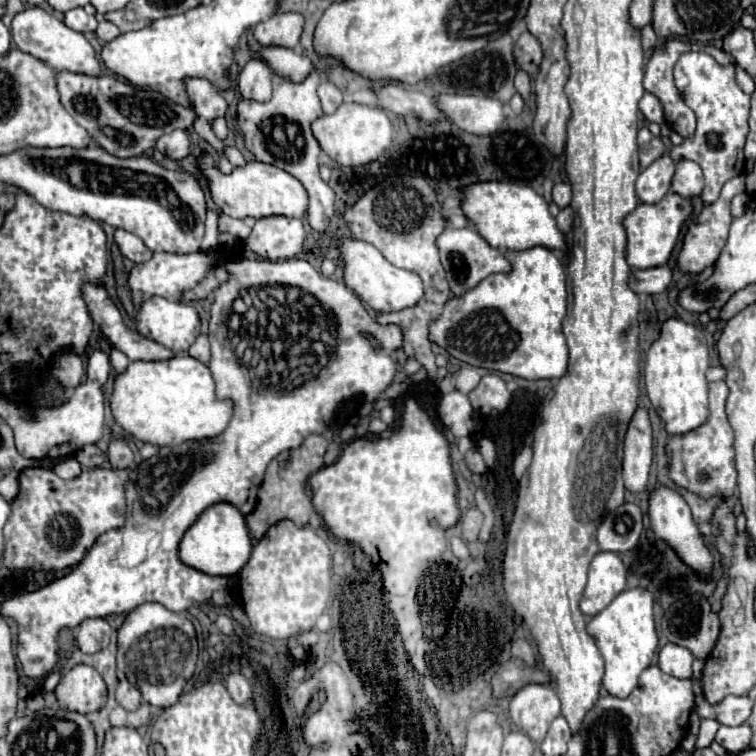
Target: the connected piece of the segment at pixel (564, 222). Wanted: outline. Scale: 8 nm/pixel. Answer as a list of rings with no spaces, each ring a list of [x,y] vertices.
[[[563,208],[557,216],[557,228],[563,232],[563,234],[569,234],[571,230],[571,224],[573,224],[573,210],[571,208]]]

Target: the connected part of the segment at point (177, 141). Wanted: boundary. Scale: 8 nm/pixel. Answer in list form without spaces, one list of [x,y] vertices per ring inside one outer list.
[[[175,130],[157,140],[155,148],[171,160],[181,160],[189,154],[189,134],[185,130]]]

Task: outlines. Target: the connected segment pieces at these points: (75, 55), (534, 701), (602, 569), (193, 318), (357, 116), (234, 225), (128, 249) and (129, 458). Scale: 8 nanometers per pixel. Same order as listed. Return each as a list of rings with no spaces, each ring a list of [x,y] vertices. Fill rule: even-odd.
[[[29,6],[21,10],[11,24],[11,36],[19,50],[33,54],[39,60],[45,60],[55,70],[75,72],[75,74],[87,74],[87,76],[99,76],[101,74],[101,62],[97,60],[97,52],[89,44],[89,40],[71,28],[67,28],[59,18],[53,14],[47,14],[43,8]]]
[[[527,684],[513,696],[509,714],[521,732],[533,742],[541,742],[549,724],[561,714],[561,702],[553,686]]]
[[[599,552],[589,566],[589,580],[583,592],[581,612],[599,614],[619,592],[625,590],[627,570],[615,552]]]
[[[153,296],[141,304],[135,324],[141,336],[149,336],[173,352],[187,352],[201,328],[199,314],[193,306],[161,296]]]
[[[341,104],[337,112],[323,114],[313,124],[313,134],[321,150],[341,166],[363,166],[377,160],[393,142],[393,126],[387,114],[379,108],[363,104]]]
[[[219,214],[219,234],[221,234],[221,232],[233,234],[233,236],[237,236],[237,238],[243,240],[243,238],[249,236],[251,228],[247,228],[247,226],[243,224],[243,220],[231,218],[231,216],[227,216],[227,214]]]
[[[117,230],[115,232],[115,242],[117,242],[117,246],[119,246],[119,250],[121,250],[121,254],[125,256],[125,258],[129,258],[131,262],[147,262],[151,256],[153,256],[153,252],[143,244],[143,240],[139,238],[139,236],[135,236],[135,234],[131,234],[131,232],[127,232],[127,230]]]
[[[111,440],[109,442],[107,458],[109,458],[111,466],[119,468],[119,470],[133,466],[133,452],[131,452],[131,448],[123,440]]]

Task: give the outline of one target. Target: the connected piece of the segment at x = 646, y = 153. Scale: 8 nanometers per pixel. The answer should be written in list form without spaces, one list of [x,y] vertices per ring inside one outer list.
[[[641,128],[637,134],[637,142],[639,142],[639,160],[641,160],[641,168],[647,168],[651,162],[655,162],[659,156],[665,154],[665,146],[663,142],[653,136],[647,128]]]

